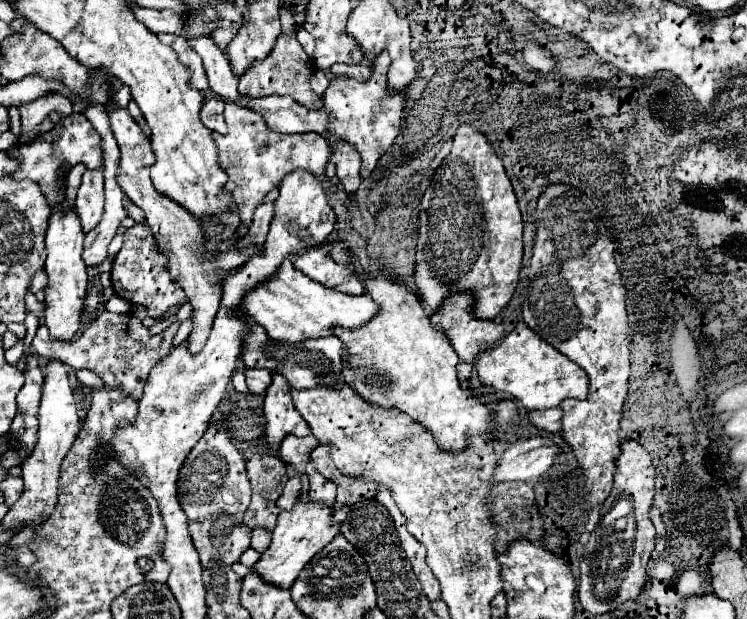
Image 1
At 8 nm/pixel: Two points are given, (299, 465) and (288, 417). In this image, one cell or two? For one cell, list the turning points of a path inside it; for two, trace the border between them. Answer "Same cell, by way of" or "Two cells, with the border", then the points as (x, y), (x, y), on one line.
Two cells, with the border (279, 450), (286, 436), (294, 435), (297, 437), (306, 437), (309, 436), (311, 433)

